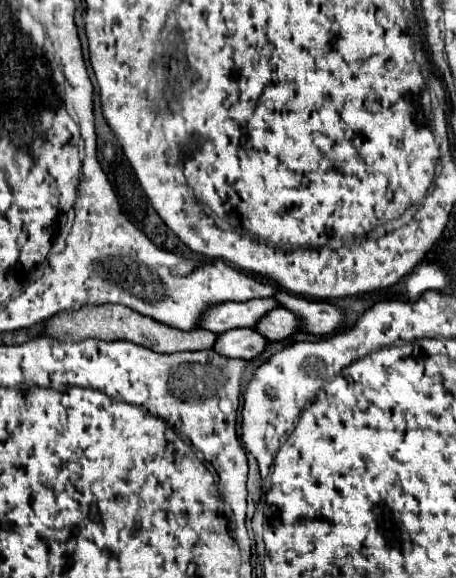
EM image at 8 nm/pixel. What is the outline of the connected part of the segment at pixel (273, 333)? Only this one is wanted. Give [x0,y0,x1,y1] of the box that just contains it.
[255,307,303,341]

